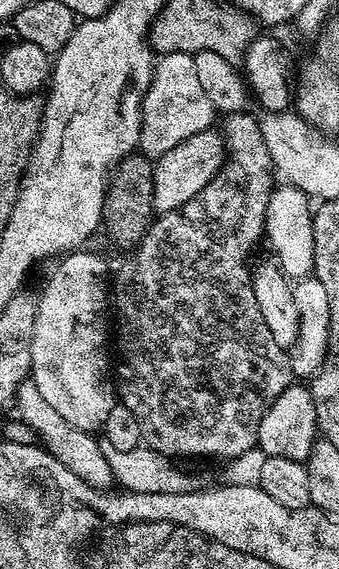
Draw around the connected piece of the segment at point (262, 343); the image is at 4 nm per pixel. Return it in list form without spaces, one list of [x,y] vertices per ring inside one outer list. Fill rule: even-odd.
[[[247,110],[245,112],[227,112],[224,119],[226,120],[220,127],[221,135],[226,142],[226,163],[216,174],[216,178],[212,178],[212,182],[208,186],[204,186],[204,190],[200,190],[200,194],[196,194],[196,198],[192,198],[188,202],[184,202],[184,206],[179,208],[177,212],[163,212],[155,219],[151,224],[149,231],[146,232],[146,236],[138,244],[134,256],[122,269],[119,270],[118,276],[113,277],[113,284],[118,288],[118,306],[121,308],[122,317],[122,352],[125,353],[124,359],[121,360],[121,365],[116,372],[117,380],[117,399],[120,401],[121,407],[127,408],[130,413],[136,418],[138,423],[138,431],[142,434],[145,447],[153,448],[155,452],[159,452],[162,456],[169,456],[171,458],[179,458],[178,456],[215,456],[216,459],[222,460],[221,462],[229,462],[235,460],[240,454],[244,454],[252,447],[256,440],[256,429],[258,427],[258,420],[266,413],[266,408],[273,402],[273,400],[284,391],[287,386],[292,382],[292,373],[287,360],[284,355],[284,349],[275,342],[272,338],[272,334],[268,330],[268,326],[264,322],[264,318],[260,314],[260,310],[256,306],[256,298],[254,297],[254,291],[250,285],[251,269],[248,265],[251,263],[250,251],[257,246],[258,243],[263,243],[266,235],[266,215],[268,214],[270,196],[273,195],[276,189],[276,173],[274,170],[274,163],[272,158],[268,154],[268,146],[264,146],[264,134],[260,134],[260,126],[258,125],[259,117],[253,116],[253,111]]]

